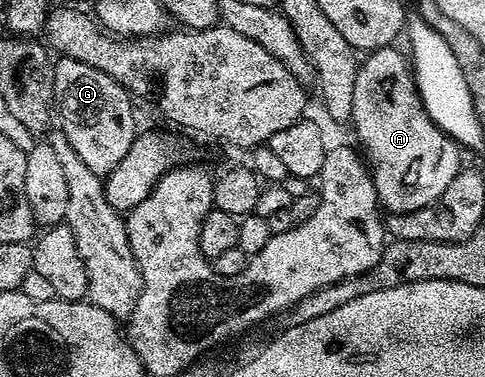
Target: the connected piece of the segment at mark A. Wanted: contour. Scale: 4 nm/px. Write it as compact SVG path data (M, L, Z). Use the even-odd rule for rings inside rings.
M390 45L380 50L372 50L360 61L357 80L353 84L351 122L353 127L355 126L356 136L359 137L358 145L365 151L380 203L390 213L408 214L417 208L433 204L433 200L437 200L437 196L441 196L445 188L453 184L453 176L457 176L461 169L459 163L461 147L430 118L429 112L423 106L412 67L404 51L402 54L395 49L394 45Z

